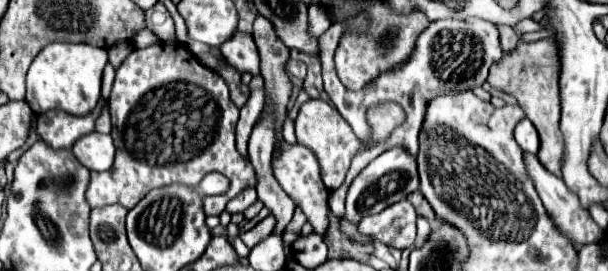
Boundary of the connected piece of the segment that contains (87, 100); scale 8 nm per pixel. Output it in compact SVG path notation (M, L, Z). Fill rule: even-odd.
M63 41L45 45L33 59L27 73L25 99L29 107L33 109L35 115L41 115L49 109L61 109L75 117L89 115L101 97L105 63L107 63L107 49L103 47L93 47L85 43L63 43Z

